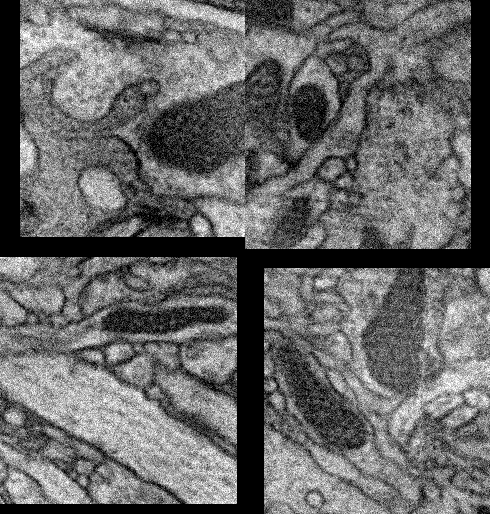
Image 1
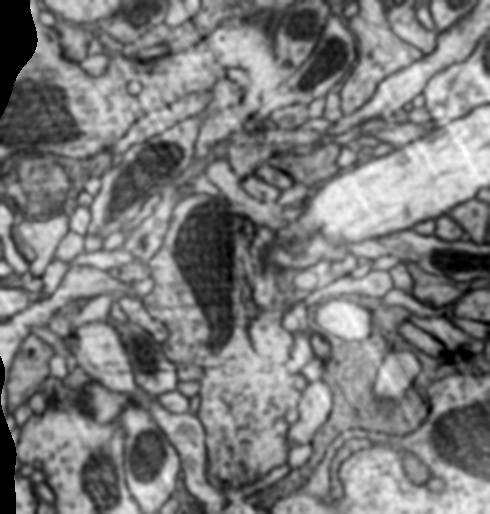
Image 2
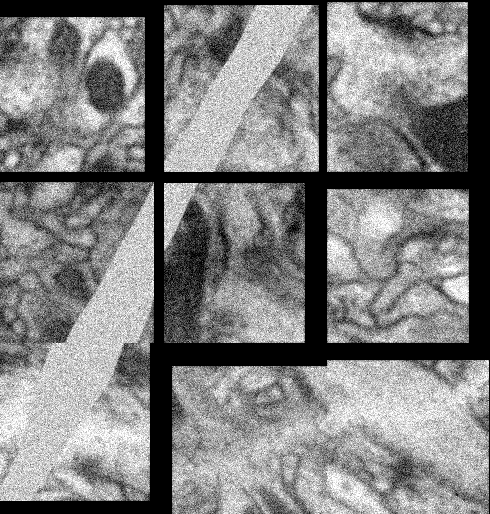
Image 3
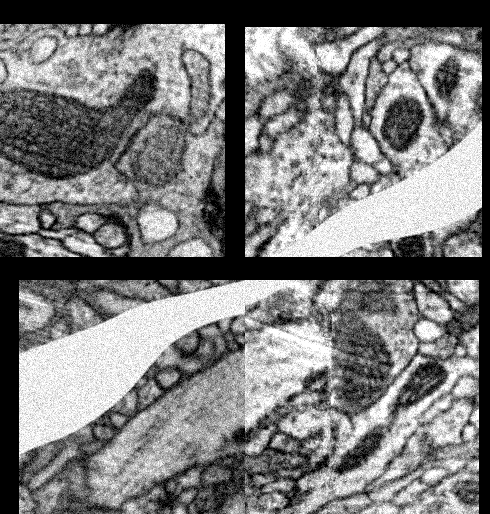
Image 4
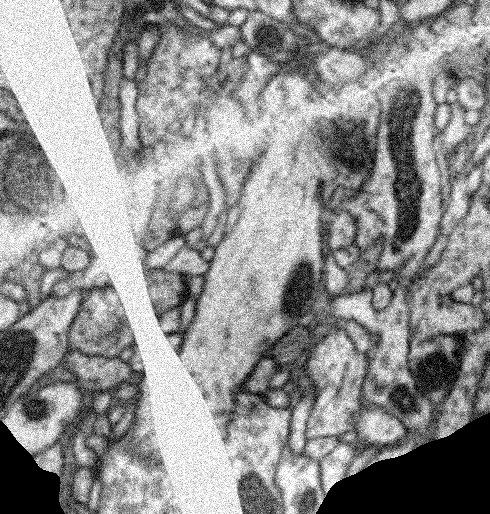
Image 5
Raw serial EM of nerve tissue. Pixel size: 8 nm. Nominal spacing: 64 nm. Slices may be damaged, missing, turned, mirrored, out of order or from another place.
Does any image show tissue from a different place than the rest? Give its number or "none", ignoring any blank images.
none

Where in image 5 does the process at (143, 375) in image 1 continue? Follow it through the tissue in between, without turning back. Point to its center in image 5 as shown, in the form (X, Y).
(94, 373)

